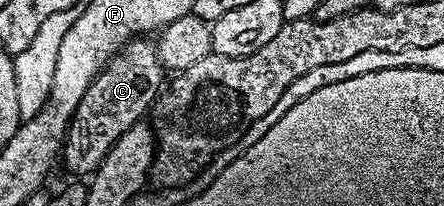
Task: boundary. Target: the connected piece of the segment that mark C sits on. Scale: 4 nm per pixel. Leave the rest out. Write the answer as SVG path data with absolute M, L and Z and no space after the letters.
M145 37L134 38L123 50L111 56L110 63L94 77L84 92L66 132L64 162L66 158L66 166L72 173L93 175L122 135L143 121L142 113L145 110L147 113L163 93L162 74L164 67L158 47Z

